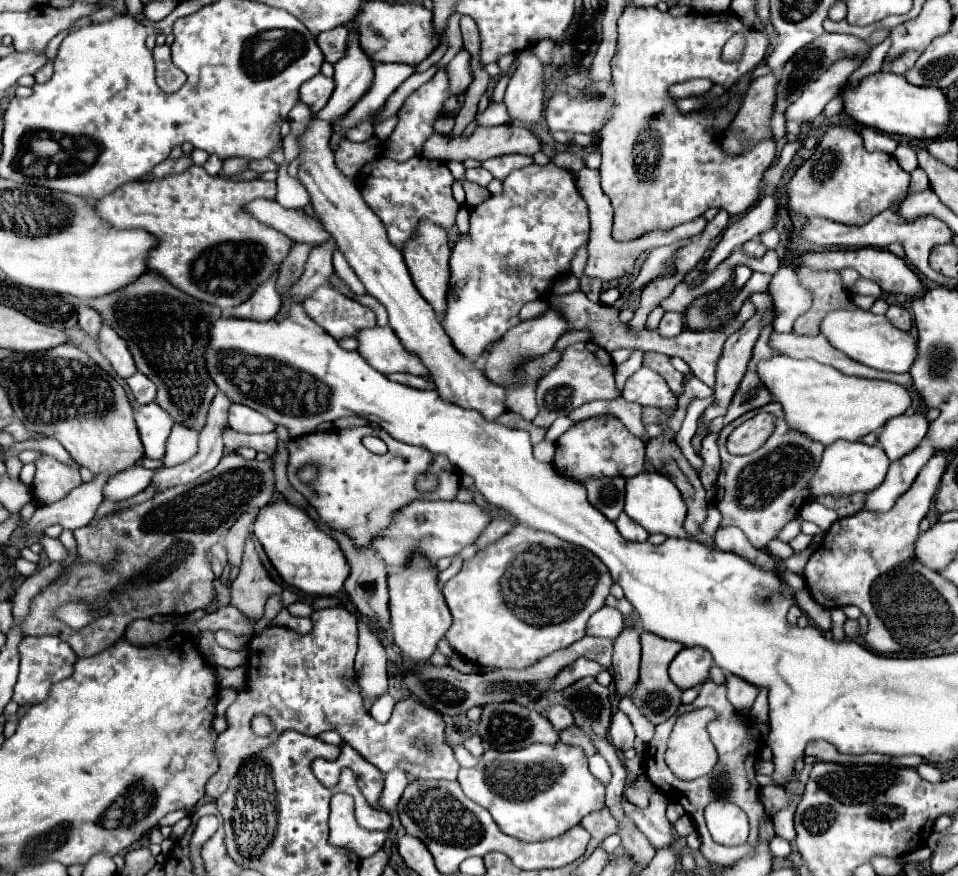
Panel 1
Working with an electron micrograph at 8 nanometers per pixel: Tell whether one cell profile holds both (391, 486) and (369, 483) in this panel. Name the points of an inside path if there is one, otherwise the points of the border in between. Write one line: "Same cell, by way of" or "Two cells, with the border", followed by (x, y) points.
Same cell, by way of (380, 491)

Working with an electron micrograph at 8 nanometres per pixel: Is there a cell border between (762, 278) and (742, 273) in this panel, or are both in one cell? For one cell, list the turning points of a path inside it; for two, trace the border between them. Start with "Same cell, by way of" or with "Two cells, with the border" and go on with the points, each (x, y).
Two cells, with the border (736, 290), (741, 289), (748, 282), (748, 279), (750, 279), (753, 272)

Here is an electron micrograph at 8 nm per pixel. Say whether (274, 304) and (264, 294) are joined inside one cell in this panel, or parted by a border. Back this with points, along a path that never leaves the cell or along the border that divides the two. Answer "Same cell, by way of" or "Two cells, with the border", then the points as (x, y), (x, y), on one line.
Same cell, by way of (271, 298)

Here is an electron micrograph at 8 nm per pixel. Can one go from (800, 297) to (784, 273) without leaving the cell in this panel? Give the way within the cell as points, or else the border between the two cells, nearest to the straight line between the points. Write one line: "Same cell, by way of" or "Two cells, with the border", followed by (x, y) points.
Same cell, by way of (788, 286)

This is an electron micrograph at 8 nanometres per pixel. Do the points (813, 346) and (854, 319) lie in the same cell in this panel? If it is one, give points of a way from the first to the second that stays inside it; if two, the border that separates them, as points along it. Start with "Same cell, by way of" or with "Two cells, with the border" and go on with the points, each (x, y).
Two cells, with the border (818, 333), (824, 335), (832, 347), (845, 353), (850, 359), (862, 365), (897, 374), (909, 372)

